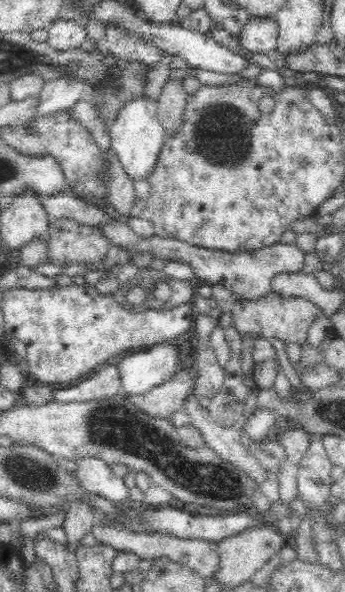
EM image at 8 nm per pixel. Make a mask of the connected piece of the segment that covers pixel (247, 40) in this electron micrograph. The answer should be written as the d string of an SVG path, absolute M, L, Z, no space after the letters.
M272 17L251 18L237 36L237 45L247 56L257 56L256 54L271 56L275 48L276 32L277 25Z

